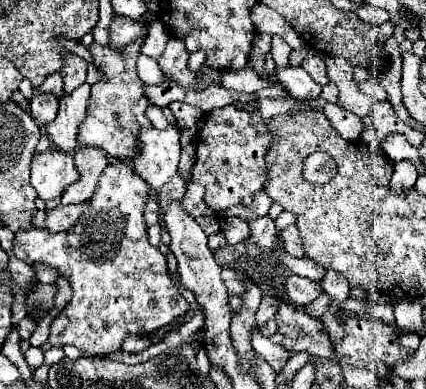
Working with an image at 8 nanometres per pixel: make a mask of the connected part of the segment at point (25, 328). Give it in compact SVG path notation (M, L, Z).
M24 317L24 319L18 323L20 339L30 339L30 335L34 333L34 327L36 327L36 321L30 319L30 317Z

